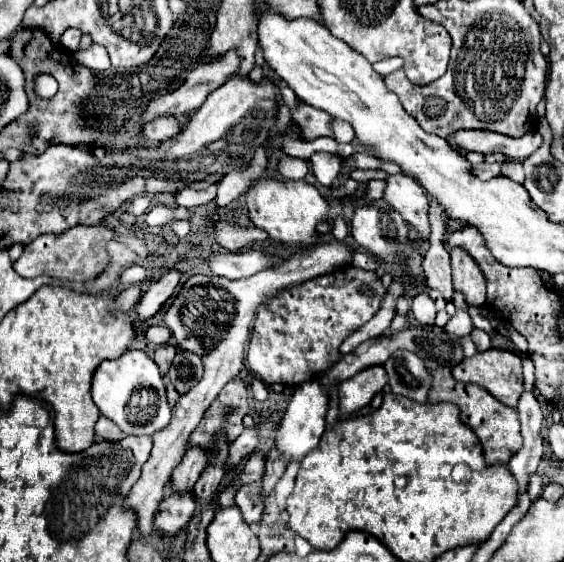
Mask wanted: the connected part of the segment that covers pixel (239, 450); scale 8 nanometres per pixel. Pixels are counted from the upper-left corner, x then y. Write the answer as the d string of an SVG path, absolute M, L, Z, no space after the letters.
M246 427L244 433L230 445L230 455L228 455L228 469L240 463L242 457L250 455L258 447L258 427Z

